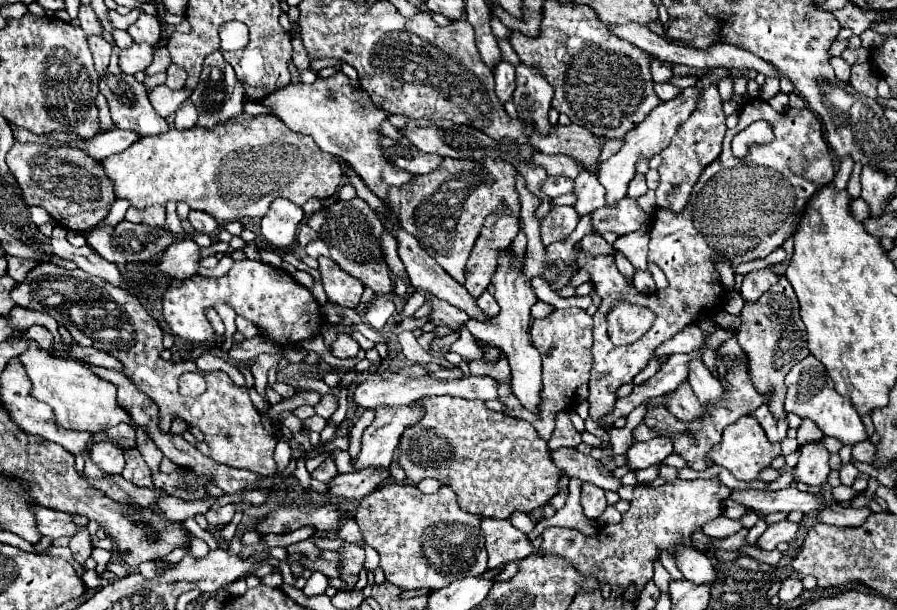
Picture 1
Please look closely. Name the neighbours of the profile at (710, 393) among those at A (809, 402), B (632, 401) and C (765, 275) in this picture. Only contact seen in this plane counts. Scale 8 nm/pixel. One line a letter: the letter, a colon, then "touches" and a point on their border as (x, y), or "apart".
A: apart
B: touches (687, 365)
C: apart

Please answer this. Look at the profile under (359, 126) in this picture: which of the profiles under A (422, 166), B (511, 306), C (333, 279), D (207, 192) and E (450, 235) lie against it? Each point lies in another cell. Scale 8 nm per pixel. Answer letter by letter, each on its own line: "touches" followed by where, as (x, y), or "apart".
A: touches (391, 162)
B: apart
C: apart
D: touches (309, 136)
E: touches (398, 186)

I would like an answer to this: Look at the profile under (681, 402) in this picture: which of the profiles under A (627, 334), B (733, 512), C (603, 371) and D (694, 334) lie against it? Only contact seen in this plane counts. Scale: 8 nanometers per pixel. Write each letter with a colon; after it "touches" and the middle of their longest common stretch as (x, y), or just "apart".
A: apart
B: apart
C: apart
D: apart

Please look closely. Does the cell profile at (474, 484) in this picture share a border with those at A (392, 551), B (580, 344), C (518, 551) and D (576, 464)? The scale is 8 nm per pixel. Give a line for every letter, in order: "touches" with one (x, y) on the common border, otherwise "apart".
A: touches (458, 502)
B: touches (528, 423)
C: touches (495, 517)
D: touches (553, 461)

